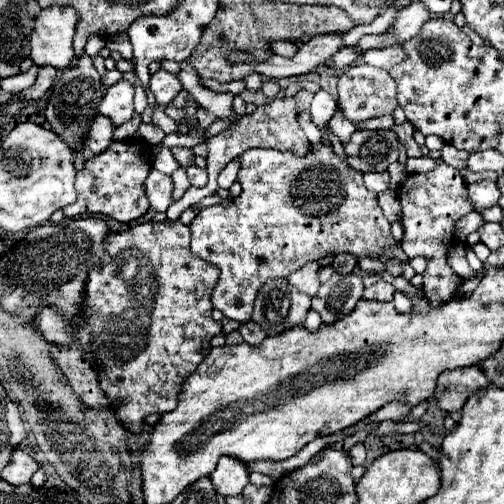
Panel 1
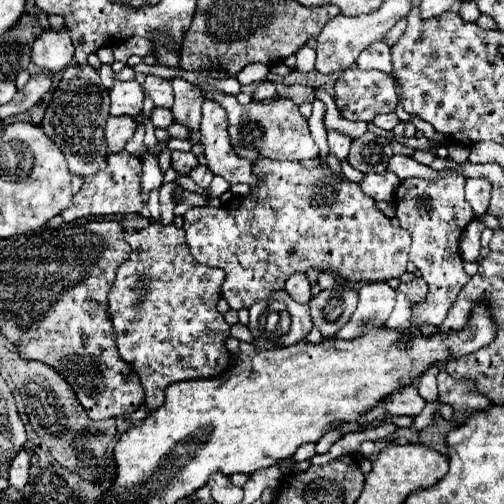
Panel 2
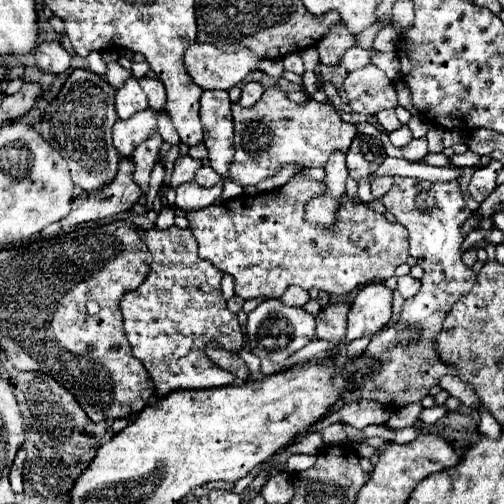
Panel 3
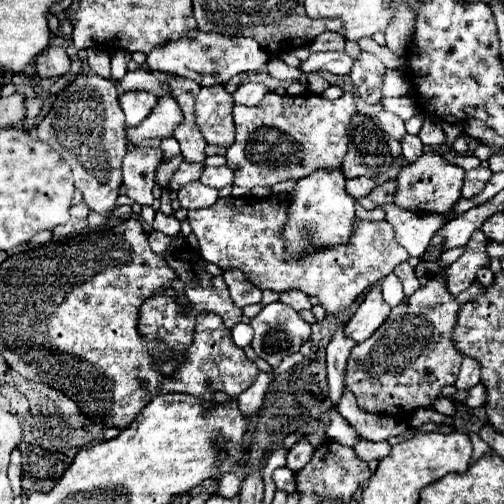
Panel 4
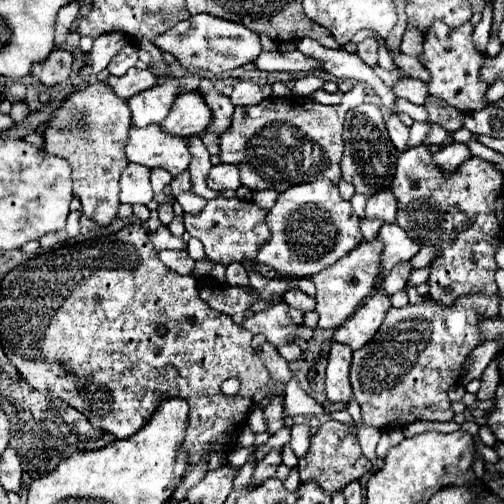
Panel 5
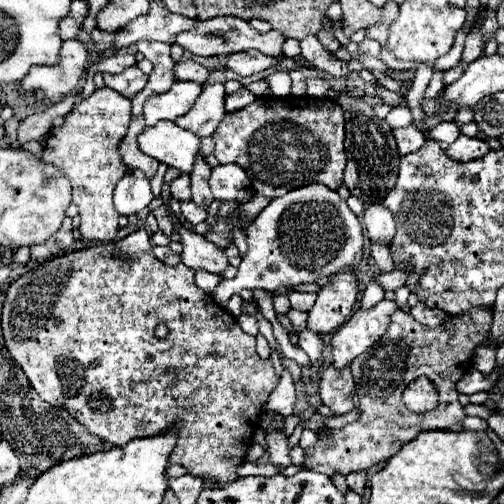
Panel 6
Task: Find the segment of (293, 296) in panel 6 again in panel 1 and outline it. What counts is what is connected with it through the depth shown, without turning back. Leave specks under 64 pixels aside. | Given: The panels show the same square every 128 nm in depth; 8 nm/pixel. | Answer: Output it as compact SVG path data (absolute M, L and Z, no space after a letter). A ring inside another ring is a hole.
M308 262L304 268L296 270L294 274L288 276L288 280L300 290L300 292L306 292L308 296L314 296L320 288L320 280L318 280L318 270L320 270L320 264L318 262Z

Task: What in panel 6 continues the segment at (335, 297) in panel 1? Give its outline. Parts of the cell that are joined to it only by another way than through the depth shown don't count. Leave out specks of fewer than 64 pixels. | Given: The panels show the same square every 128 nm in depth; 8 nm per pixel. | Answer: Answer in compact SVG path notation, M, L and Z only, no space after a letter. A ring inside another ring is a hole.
M330 364L320 380L320 398L322 402L338 416L350 412L354 408L352 404L354 396L354 380L350 374L350 368L336 368Z

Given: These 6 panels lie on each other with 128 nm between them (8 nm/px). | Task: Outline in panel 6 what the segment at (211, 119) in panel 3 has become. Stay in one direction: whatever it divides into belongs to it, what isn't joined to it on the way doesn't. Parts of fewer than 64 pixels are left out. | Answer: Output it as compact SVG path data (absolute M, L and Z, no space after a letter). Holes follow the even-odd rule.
M194 60L186 62L176 62L176 80L192 80L192 82L206 82L208 80L208 70L200 66Z

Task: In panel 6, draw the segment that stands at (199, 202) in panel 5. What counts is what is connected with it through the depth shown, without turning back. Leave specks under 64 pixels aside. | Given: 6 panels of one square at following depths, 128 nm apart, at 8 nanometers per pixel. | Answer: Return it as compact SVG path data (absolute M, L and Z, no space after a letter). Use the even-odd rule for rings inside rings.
M192 200L190 202L182 202L182 218L190 224L200 224L204 222L208 216L208 208L200 208L196 206Z

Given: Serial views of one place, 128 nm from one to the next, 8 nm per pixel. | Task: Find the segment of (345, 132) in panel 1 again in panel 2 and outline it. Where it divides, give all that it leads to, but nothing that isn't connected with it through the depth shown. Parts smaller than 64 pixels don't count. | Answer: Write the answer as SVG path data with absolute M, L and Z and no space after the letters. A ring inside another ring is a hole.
M330 130L328 132L328 146L330 146L330 150L336 154L336 158L340 162L346 160L348 150L350 150L350 142L352 140L346 134L342 134L342 132L336 132L336 130Z

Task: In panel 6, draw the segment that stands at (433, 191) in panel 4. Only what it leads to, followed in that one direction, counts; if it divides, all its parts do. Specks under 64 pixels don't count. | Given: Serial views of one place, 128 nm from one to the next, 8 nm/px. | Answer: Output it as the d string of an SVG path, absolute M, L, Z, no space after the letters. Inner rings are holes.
M460 136L454 144L450 144L446 148L446 156L450 156L456 162L468 162L468 160L476 160L476 158L484 156L488 150L490 148L488 148L488 144L484 140Z

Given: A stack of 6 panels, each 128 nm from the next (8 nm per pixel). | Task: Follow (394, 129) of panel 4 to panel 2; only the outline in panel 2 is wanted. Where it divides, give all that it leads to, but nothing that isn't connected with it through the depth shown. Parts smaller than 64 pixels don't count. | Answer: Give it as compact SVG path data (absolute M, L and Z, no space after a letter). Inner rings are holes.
M392 112L392 114L380 114L380 116L376 116L374 120L372 120L378 128L382 128L382 130L392 130L396 124L398 124L398 116Z

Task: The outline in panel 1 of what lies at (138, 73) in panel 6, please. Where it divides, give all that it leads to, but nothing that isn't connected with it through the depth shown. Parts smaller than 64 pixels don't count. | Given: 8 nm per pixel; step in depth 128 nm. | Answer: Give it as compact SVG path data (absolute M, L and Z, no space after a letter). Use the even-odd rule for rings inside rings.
M160 68L150 78L150 90L154 92L156 102L160 106L168 106L176 98L176 94L182 90L182 84L180 84L180 80L178 80L176 74L170 74L164 68Z

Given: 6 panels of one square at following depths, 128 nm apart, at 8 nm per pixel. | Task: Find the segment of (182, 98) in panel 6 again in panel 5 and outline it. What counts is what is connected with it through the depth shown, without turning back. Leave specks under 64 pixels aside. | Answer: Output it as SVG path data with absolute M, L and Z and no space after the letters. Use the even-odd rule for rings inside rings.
M168 80L162 86L154 86L132 96L132 100L128 100L128 106L132 110L132 124L144 128L148 124L162 122L172 108L178 84L178 80Z

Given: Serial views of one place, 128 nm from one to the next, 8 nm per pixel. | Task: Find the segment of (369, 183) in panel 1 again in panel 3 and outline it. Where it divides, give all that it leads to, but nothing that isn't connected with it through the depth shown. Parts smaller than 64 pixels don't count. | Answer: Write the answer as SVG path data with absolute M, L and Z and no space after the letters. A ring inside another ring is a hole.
M374 178L372 180L372 196L382 198L392 188L392 178Z

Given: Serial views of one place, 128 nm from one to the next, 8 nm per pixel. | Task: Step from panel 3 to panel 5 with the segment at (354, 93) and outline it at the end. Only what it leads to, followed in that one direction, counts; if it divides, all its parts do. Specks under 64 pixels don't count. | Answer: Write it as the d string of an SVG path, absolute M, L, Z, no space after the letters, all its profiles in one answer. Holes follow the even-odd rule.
M364 40L362 44L358 44L358 52L356 52L364 64L368 64L370 68L378 66L378 44L374 40Z

